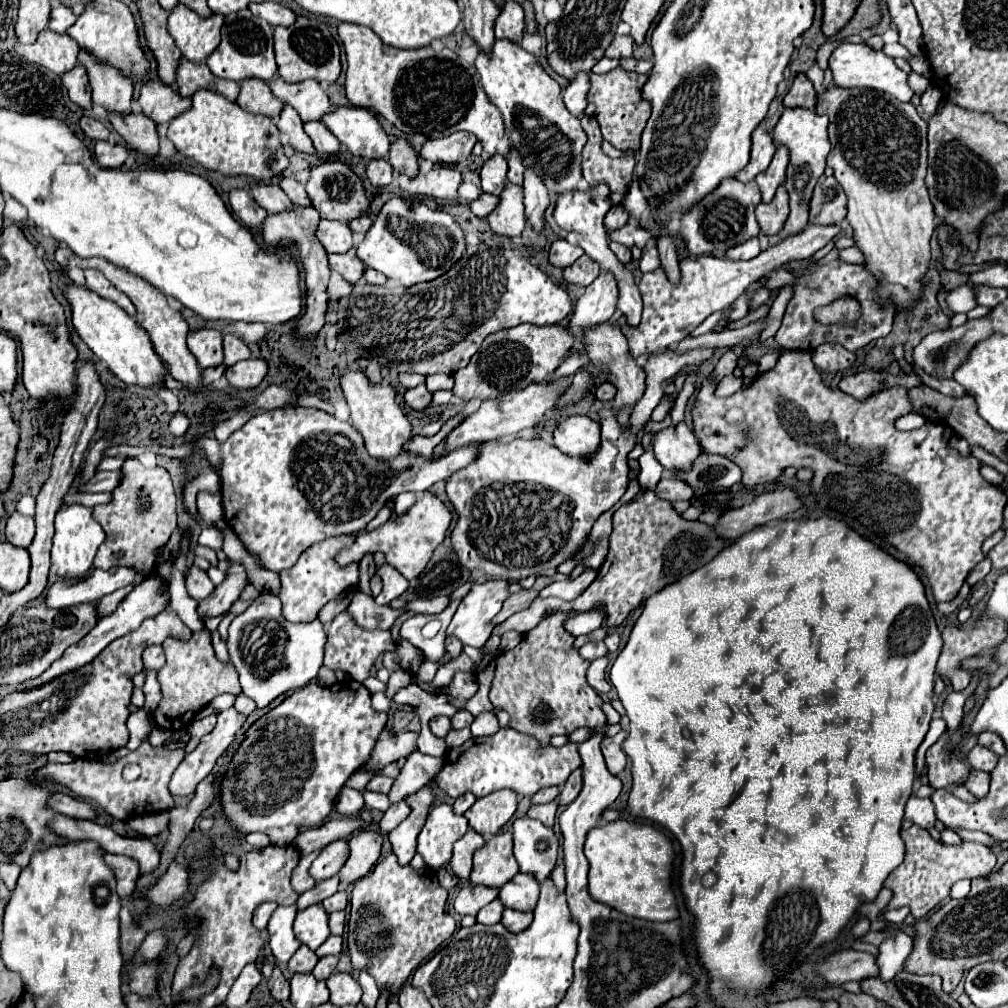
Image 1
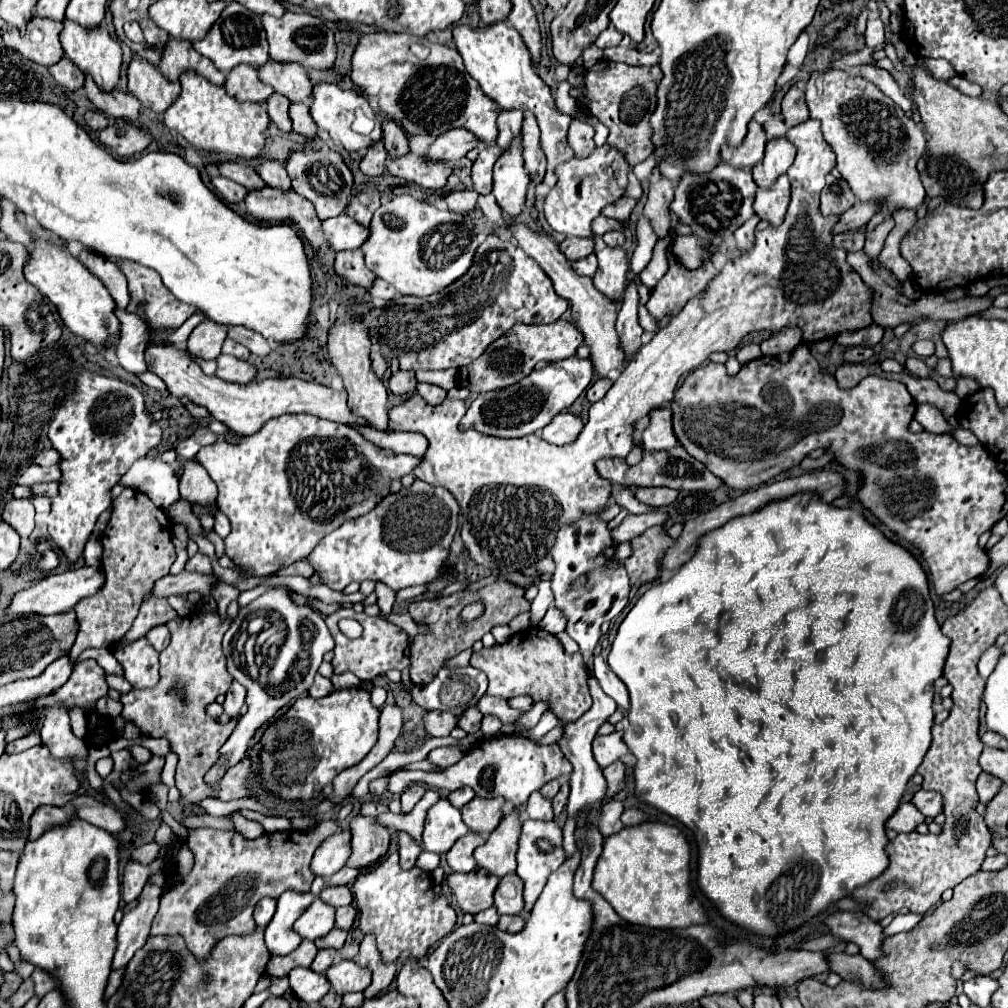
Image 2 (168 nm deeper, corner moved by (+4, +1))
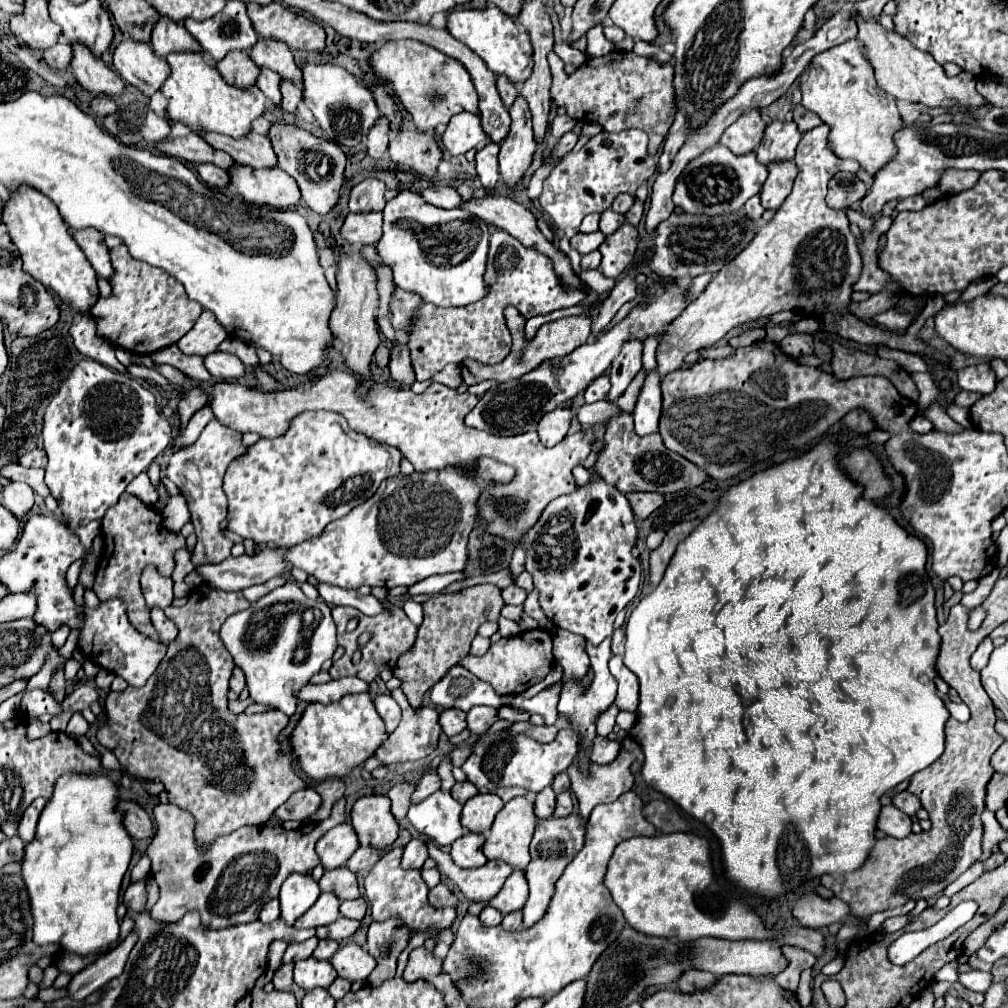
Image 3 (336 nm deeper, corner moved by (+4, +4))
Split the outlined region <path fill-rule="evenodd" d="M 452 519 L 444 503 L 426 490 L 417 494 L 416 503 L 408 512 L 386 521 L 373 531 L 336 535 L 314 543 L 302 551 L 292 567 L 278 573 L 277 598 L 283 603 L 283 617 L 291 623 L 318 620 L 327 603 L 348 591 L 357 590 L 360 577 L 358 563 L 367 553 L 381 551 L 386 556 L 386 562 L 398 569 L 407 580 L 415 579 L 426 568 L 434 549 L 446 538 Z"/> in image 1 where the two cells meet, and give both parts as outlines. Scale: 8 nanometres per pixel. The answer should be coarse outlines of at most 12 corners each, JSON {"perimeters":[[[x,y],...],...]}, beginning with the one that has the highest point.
{"perimeters":[[[440,499],[414,506],[339,551],[360,562],[381,551],[407,580],[426,568],[452,519]],[[357,534],[314,543],[280,571],[277,598],[291,623],[318,620],[357,590],[359,562],[336,557]]]}

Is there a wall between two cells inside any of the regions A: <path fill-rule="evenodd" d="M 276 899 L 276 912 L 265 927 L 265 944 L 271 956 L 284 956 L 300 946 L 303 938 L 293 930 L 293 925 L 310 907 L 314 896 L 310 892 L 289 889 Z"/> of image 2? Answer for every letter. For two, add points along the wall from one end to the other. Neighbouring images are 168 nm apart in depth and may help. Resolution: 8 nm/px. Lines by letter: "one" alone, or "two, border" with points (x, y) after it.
A: one

